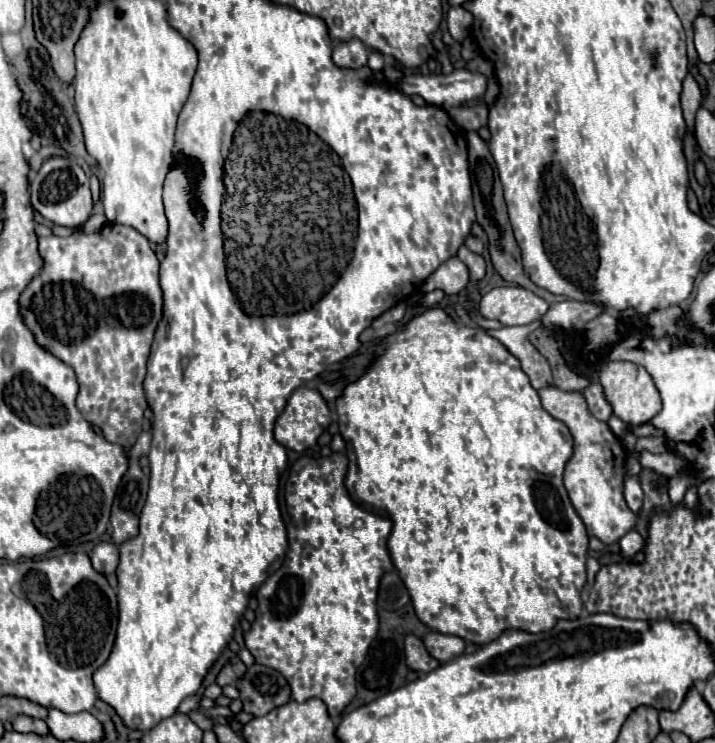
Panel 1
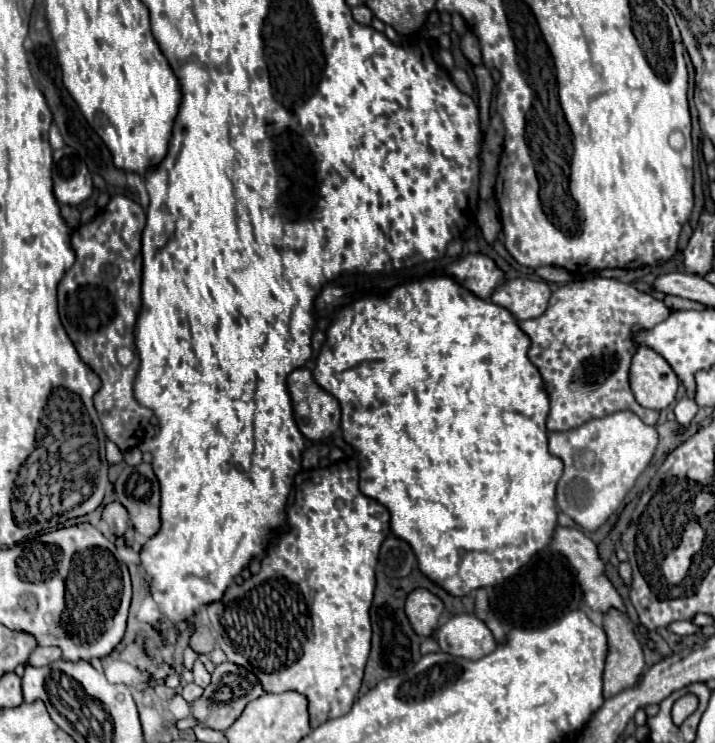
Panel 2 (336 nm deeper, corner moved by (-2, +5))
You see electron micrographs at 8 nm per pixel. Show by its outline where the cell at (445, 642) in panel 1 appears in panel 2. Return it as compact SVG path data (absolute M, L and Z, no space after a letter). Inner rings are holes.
M473 614L451 616L435 634L443 652L467 660L479 660L497 646L487 624Z

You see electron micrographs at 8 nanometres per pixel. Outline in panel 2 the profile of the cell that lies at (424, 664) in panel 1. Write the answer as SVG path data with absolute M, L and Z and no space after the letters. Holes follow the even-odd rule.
M417 588L407 596L405 614L419 636L431 636L439 624L443 602L425 588Z

